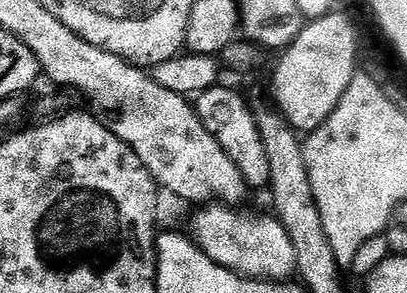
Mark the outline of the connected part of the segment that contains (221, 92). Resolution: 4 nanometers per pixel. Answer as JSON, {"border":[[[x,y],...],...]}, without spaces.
{"border":[[[224,84],[212,86],[210,90],[196,95],[195,105],[199,120],[203,120],[203,128],[207,128],[207,132],[211,132],[215,140],[219,140],[223,152],[227,152],[227,156],[231,156],[231,161],[235,163],[235,168],[243,172],[245,183],[251,188],[268,187],[271,180],[271,160],[267,160],[267,151],[259,136],[254,107],[245,103],[245,98],[239,91]]]}

